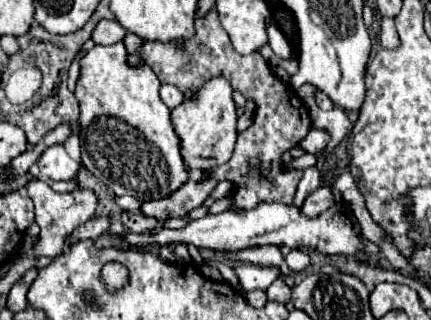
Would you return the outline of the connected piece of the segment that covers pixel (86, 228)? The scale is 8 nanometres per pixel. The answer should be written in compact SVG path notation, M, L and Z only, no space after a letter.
M92 218L92 220L88 220L88 224L84 224L84 226L80 226L80 228L76 228L74 232L72 232L72 240L68 240L66 244L72 244L74 240L78 240L76 238L76 234L80 234L80 238L82 240L96 240L100 234L104 234L106 232L106 228L108 228L108 220L106 218Z

